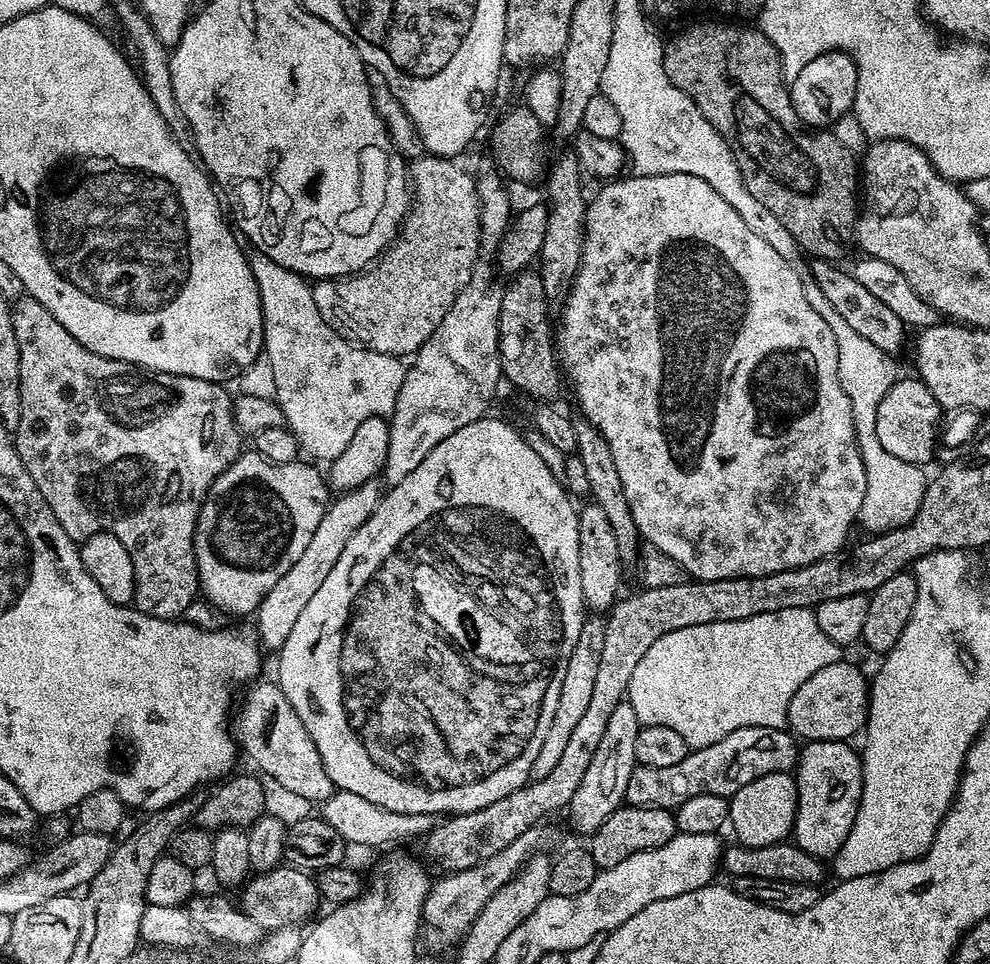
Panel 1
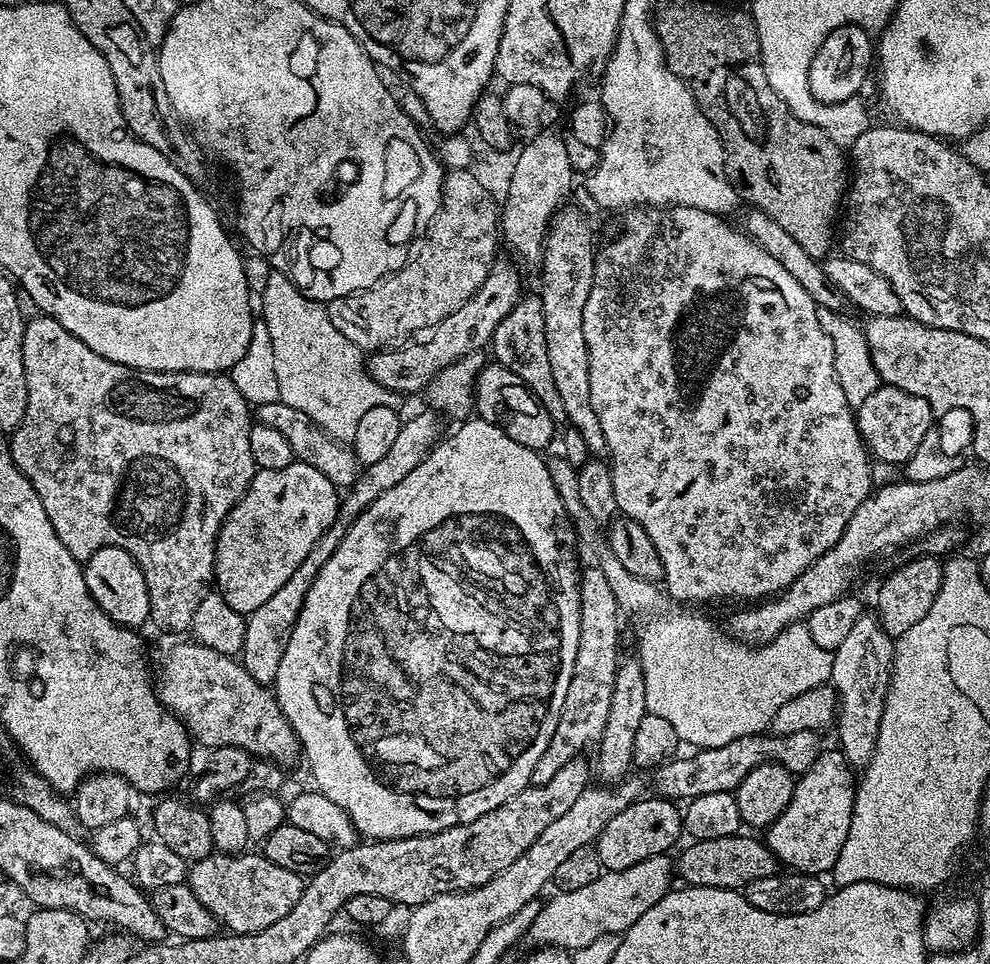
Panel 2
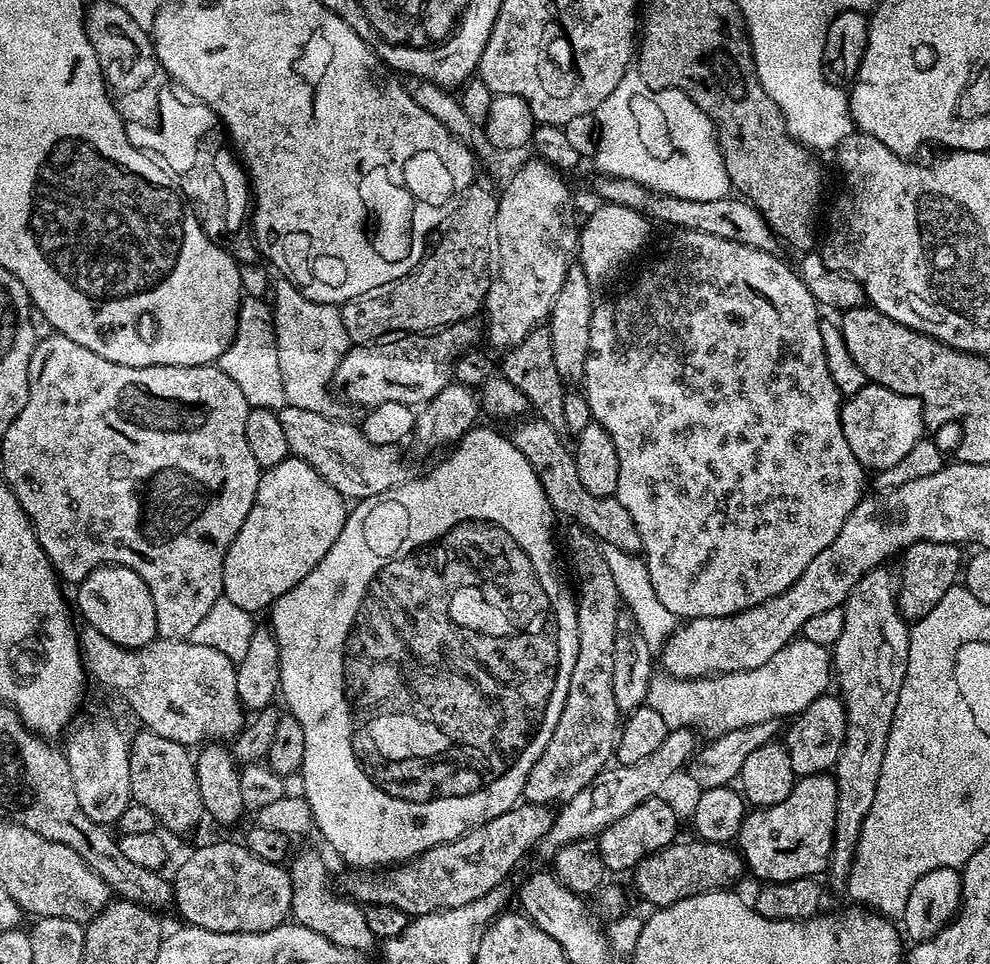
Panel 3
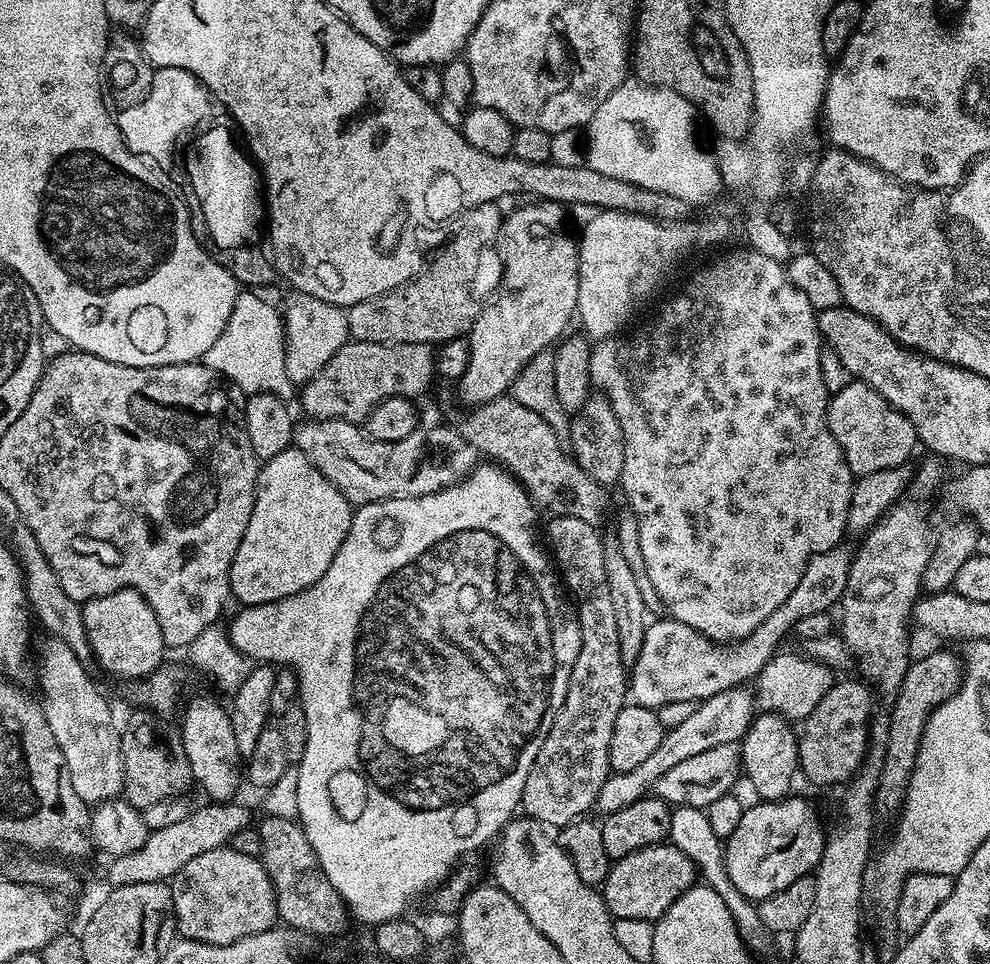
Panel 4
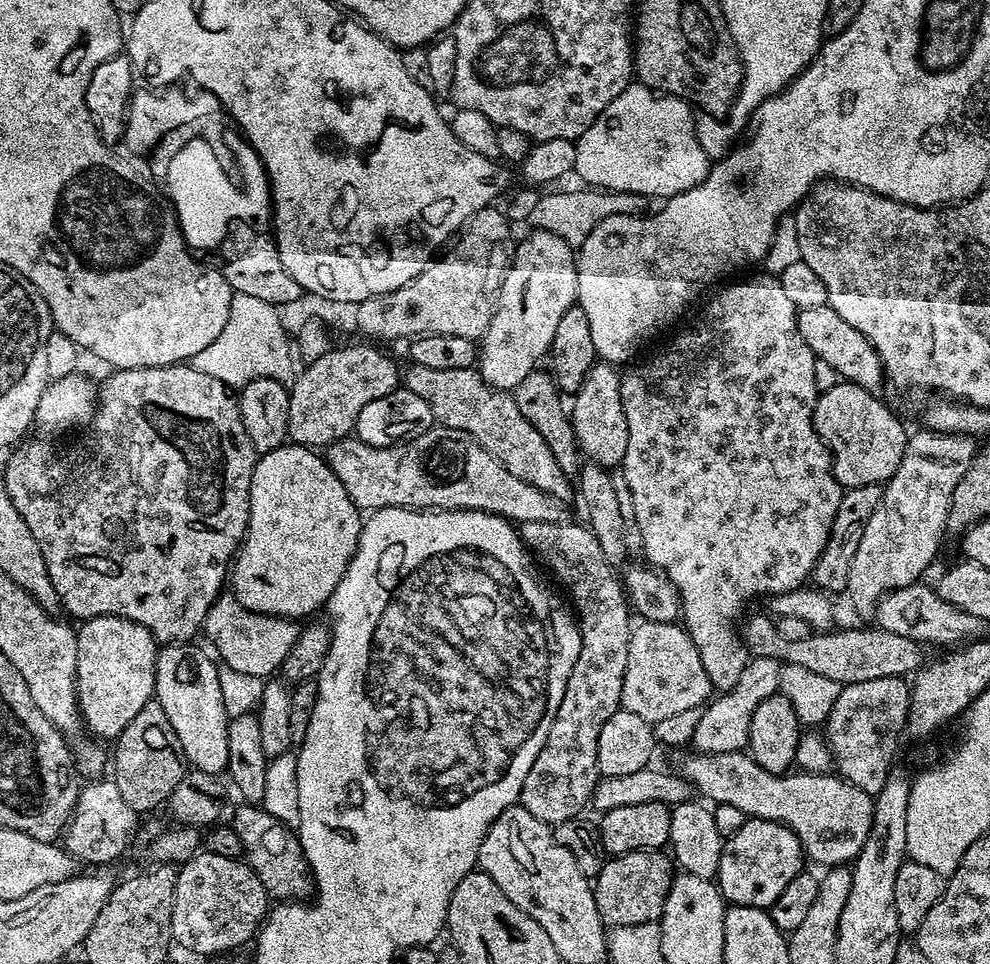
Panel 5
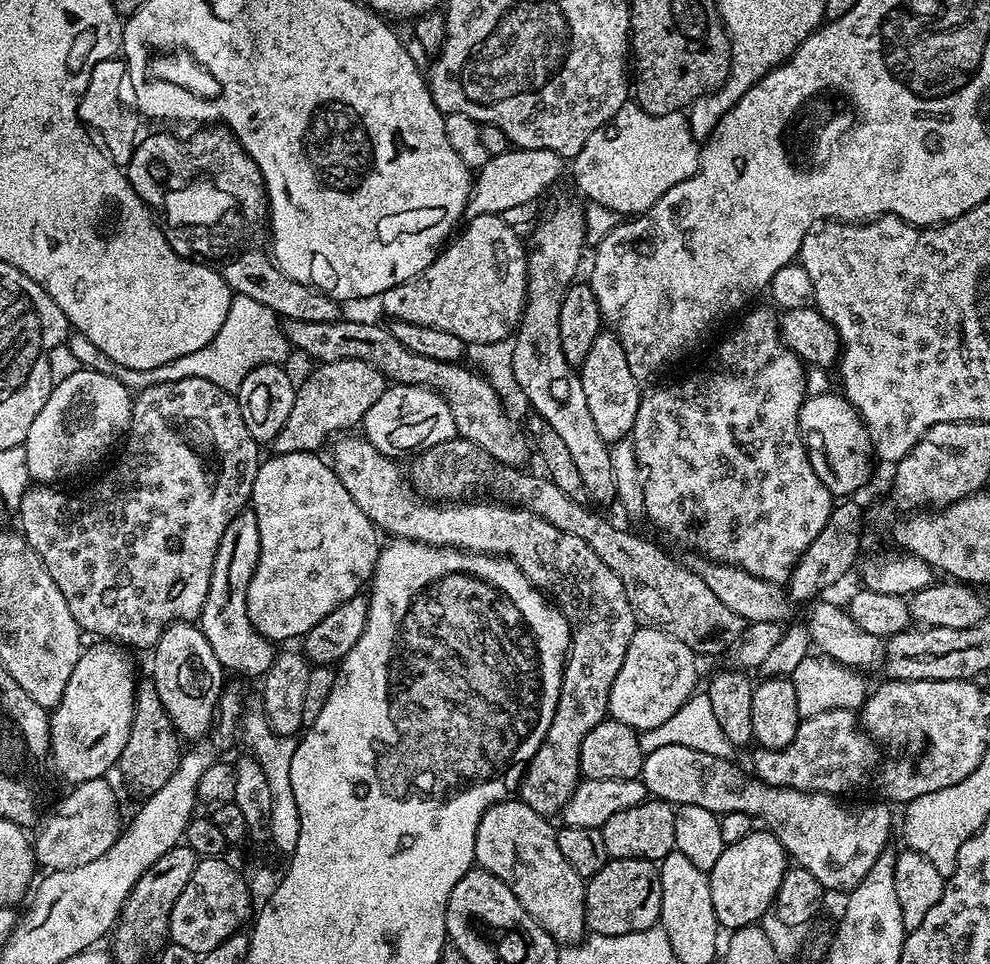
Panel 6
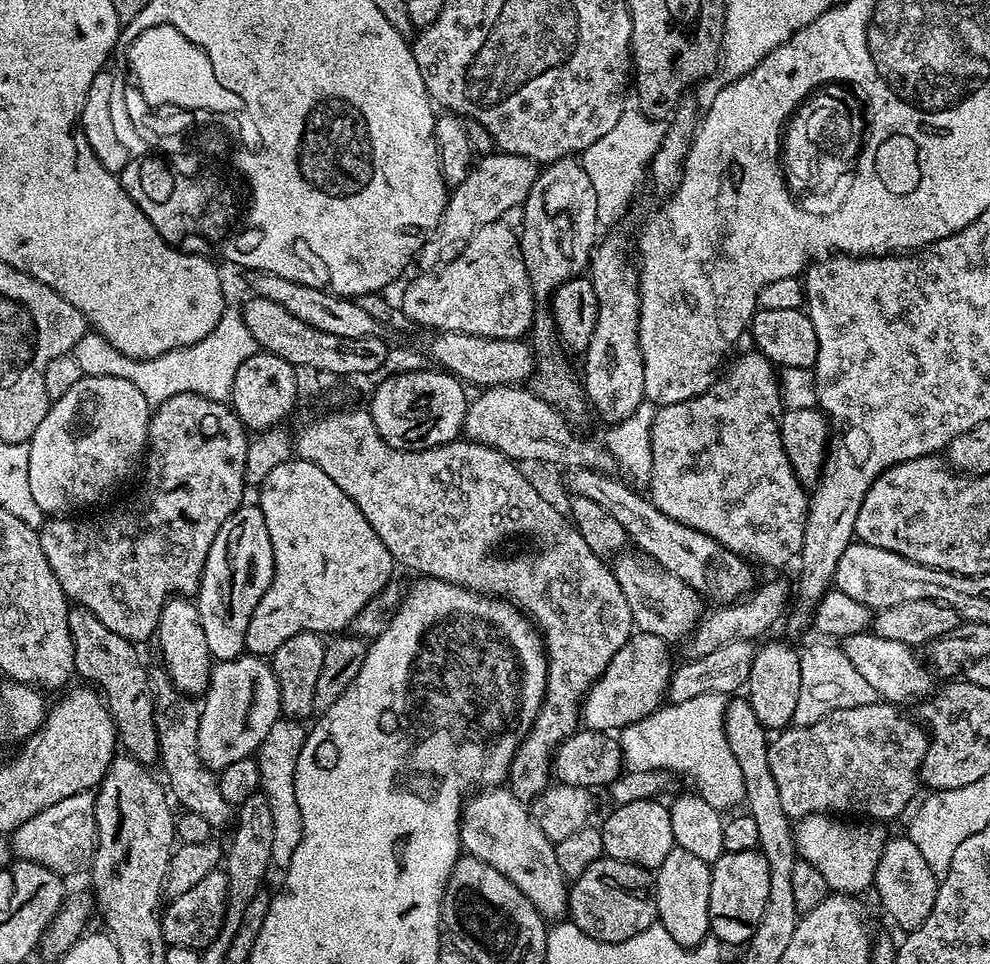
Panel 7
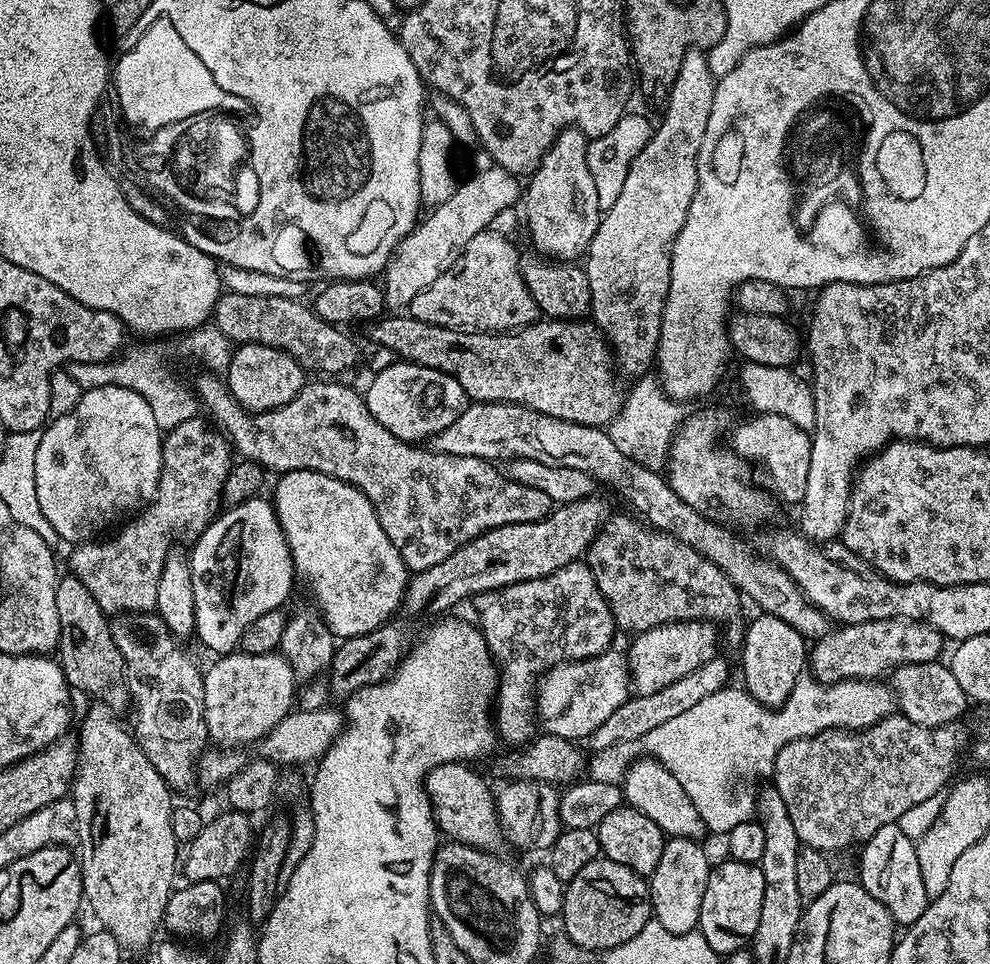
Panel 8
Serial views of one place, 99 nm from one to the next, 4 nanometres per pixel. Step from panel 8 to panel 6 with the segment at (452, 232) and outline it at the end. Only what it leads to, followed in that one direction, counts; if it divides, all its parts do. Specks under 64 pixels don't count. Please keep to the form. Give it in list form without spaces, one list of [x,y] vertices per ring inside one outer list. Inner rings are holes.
[[[513,147],[506,154],[491,156],[486,166],[480,168],[473,179],[465,217],[472,219],[488,213],[503,215],[508,210],[524,206],[546,191],[561,176],[563,170],[565,173],[565,159],[552,150]]]

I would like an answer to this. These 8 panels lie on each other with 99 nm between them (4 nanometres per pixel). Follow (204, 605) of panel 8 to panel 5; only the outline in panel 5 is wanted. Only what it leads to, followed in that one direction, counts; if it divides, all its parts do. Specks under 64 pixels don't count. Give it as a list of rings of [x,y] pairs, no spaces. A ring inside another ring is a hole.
[[[221,594],[210,606],[204,619],[203,635],[212,639],[215,655],[228,663],[227,667],[241,674],[263,677],[264,668],[279,669],[290,646],[294,646],[298,628],[283,616],[267,616],[261,612],[246,610],[231,594]]]

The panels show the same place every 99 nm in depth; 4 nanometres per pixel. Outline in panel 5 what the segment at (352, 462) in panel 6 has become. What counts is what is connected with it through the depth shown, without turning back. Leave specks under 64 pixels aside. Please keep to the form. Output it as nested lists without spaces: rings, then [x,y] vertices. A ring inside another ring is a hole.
[[[528,522],[521,524],[520,533],[525,545],[533,553],[542,554],[557,578],[570,588],[582,638],[578,662],[574,662],[574,670],[568,675],[566,682],[566,694],[562,694],[562,706],[558,706],[558,714],[554,714],[554,722],[550,726],[546,742],[534,766],[530,766],[530,774],[526,774],[526,782],[522,782],[520,791],[519,803],[526,810],[530,810],[534,818],[546,825],[555,826],[567,820],[577,819],[581,815],[579,812],[584,807],[589,807],[596,782],[601,779],[598,766],[598,734],[602,734],[602,726],[606,726],[610,716],[622,708],[622,686],[626,674],[626,659],[629,657],[632,616],[623,583],[617,575],[614,576],[615,571],[602,554],[598,538],[594,538],[594,534],[583,523],[565,522],[558,525]]]

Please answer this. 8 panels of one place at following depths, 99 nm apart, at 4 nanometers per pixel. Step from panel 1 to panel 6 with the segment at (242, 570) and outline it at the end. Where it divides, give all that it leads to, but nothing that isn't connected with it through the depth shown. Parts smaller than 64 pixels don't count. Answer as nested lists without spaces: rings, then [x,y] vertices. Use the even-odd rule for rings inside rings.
[[[299,452],[298,454],[275,454],[269,455],[261,463],[259,470],[256,471],[254,478],[254,486],[252,487],[252,499],[250,501],[250,511],[258,518],[258,534],[255,539],[260,543],[260,553],[256,556],[256,569],[252,572],[248,584],[244,588],[244,605],[248,611],[250,622],[254,626],[254,630],[258,634],[262,634],[268,640],[279,642],[279,640],[288,640],[284,642],[292,642],[292,639],[302,638],[310,630],[314,630],[314,626],[318,626],[318,622],[322,622],[322,618],[326,618],[326,614],[330,614],[330,610],[338,610],[338,606],[342,606],[346,601],[353,600],[355,596],[361,595],[360,588],[369,583],[372,578],[372,571],[376,569],[376,563],[380,557],[380,549],[382,547],[381,537],[378,535],[378,529],[373,524],[372,519],[366,514],[362,514],[362,510],[358,506],[358,502],[354,502],[354,498],[350,498],[350,494],[346,490],[346,486],[342,486],[342,482],[336,476],[331,463],[324,464],[319,459],[319,455],[310,452]]]

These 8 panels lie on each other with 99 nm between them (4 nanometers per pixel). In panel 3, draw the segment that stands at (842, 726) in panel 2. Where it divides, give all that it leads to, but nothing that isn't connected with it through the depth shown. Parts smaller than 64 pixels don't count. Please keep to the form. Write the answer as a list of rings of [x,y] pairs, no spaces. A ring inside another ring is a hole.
[[[888,566],[871,568],[852,588],[852,593],[844,601],[844,617],[846,626],[842,626],[842,638],[832,645],[830,655],[834,669],[834,684],[838,695],[844,701],[846,710],[846,738],[840,751],[840,757],[834,769],[838,786],[838,814],[834,822],[834,842],[832,857],[828,860],[827,875],[840,882],[847,881],[850,866],[856,857],[858,834],[862,834],[862,822],[866,814],[870,814],[870,806],[874,806],[874,794],[878,794],[878,774],[882,774],[882,758],[886,754],[886,738],[890,738],[890,722],[894,718],[894,706],[898,706],[898,694],[902,690],[902,682],[906,678],[908,665],[909,625],[900,615],[900,607],[896,605],[897,577]]]

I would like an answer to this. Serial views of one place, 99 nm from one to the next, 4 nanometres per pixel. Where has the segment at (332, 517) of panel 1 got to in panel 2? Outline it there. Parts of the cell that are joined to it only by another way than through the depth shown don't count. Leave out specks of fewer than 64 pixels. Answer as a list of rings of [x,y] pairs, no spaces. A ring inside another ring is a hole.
[[[431,410],[423,411],[417,416],[410,417],[409,420],[407,417],[401,423],[398,438],[394,438],[388,453],[383,458],[378,458],[378,462],[367,465],[345,491],[348,493],[343,493],[340,511],[336,513],[335,522],[325,530],[322,538],[318,538],[314,550],[310,550],[310,554],[302,558],[302,566],[298,566],[298,570],[294,570],[294,574],[290,574],[290,578],[282,582],[282,587],[268,601],[262,602],[262,606],[258,606],[258,610],[247,613],[242,663],[244,669],[250,674],[250,678],[254,678],[259,684],[275,685],[278,666],[282,666],[282,654],[286,654],[286,646],[290,646],[290,634],[294,634],[294,622],[298,622],[298,614],[306,602],[306,594],[314,578],[322,570],[322,566],[326,566],[330,554],[338,550],[348,528],[379,496],[386,494],[390,486],[398,486],[398,482],[402,482],[402,478],[406,478],[406,474],[410,474],[410,470],[414,470],[414,466],[421,464],[428,453],[436,447],[438,443],[437,413]]]

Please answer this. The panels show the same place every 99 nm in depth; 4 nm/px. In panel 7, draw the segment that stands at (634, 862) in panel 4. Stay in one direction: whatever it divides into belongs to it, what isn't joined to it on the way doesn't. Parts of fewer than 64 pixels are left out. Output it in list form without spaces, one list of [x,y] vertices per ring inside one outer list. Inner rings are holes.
[[[598,859],[571,881],[566,916],[582,934],[598,942],[626,942],[626,938],[634,938],[657,919],[653,873],[630,862]]]

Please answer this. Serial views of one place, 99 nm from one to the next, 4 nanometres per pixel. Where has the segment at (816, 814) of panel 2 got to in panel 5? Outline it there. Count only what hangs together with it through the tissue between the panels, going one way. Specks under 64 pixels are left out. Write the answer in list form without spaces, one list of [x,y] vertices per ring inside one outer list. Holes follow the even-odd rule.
[[[748,818],[738,834],[725,839],[715,883],[729,905],[768,910],[778,894],[782,894],[782,890],[790,886],[790,878],[805,871],[805,868],[804,848],[792,828],[773,820]]]

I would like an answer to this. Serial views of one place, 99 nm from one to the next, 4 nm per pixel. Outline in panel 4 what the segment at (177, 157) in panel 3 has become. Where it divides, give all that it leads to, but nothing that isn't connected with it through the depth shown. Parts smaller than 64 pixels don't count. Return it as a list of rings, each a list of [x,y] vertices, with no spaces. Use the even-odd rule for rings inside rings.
[[[180,67],[156,68],[152,73],[151,86],[139,102],[119,109],[116,121],[119,132],[132,153],[152,161],[159,169],[171,167],[171,154],[175,137],[186,132],[191,124],[214,114],[217,103],[212,94],[196,76]]]

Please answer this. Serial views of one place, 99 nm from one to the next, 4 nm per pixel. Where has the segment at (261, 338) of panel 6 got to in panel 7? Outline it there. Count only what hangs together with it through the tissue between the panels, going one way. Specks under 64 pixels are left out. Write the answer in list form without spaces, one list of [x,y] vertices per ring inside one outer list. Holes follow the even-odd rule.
[[[232,306],[225,307],[222,318],[206,338],[194,342],[190,346],[182,346],[170,350],[166,354],[158,354],[158,358],[149,360],[135,360],[110,346],[106,338],[95,330],[84,333],[82,338],[76,340],[70,355],[83,375],[86,376],[109,376],[110,378],[126,378],[148,400],[149,405],[155,406],[166,402],[174,394],[202,394],[211,400],[228,402],[232,399],[232,387],[234,386],[234,374],[238,374],[238,366],[246,362],[258,350],[254,334],[246,330],[241,309]]]

